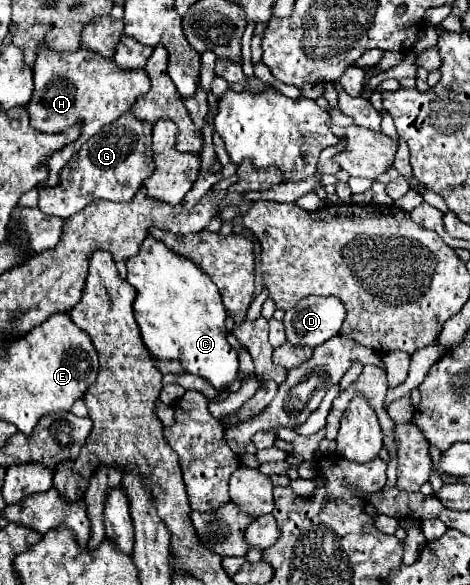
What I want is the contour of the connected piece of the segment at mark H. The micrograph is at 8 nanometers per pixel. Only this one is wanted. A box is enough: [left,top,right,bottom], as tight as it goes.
[27,45,149,189]

